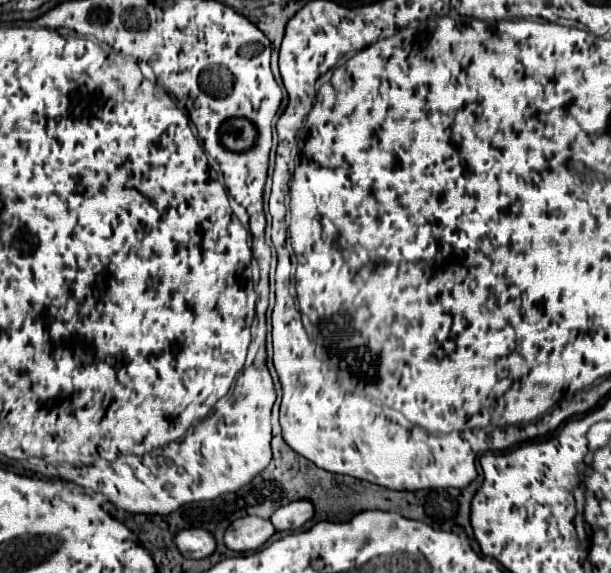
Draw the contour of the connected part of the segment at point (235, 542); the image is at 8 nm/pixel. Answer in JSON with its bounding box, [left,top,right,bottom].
[223,516,275,552]

